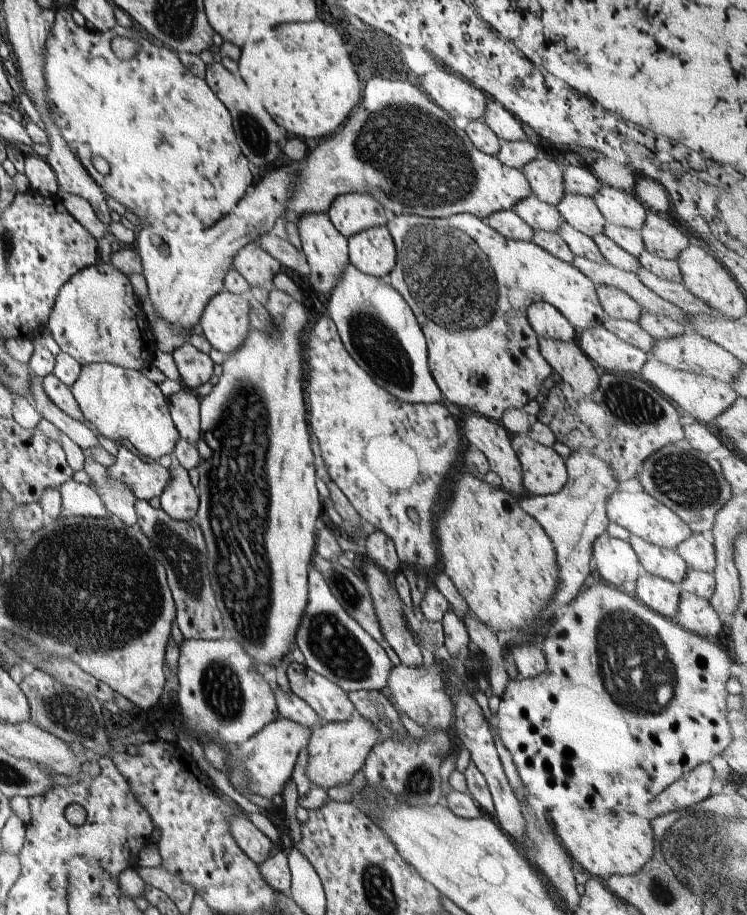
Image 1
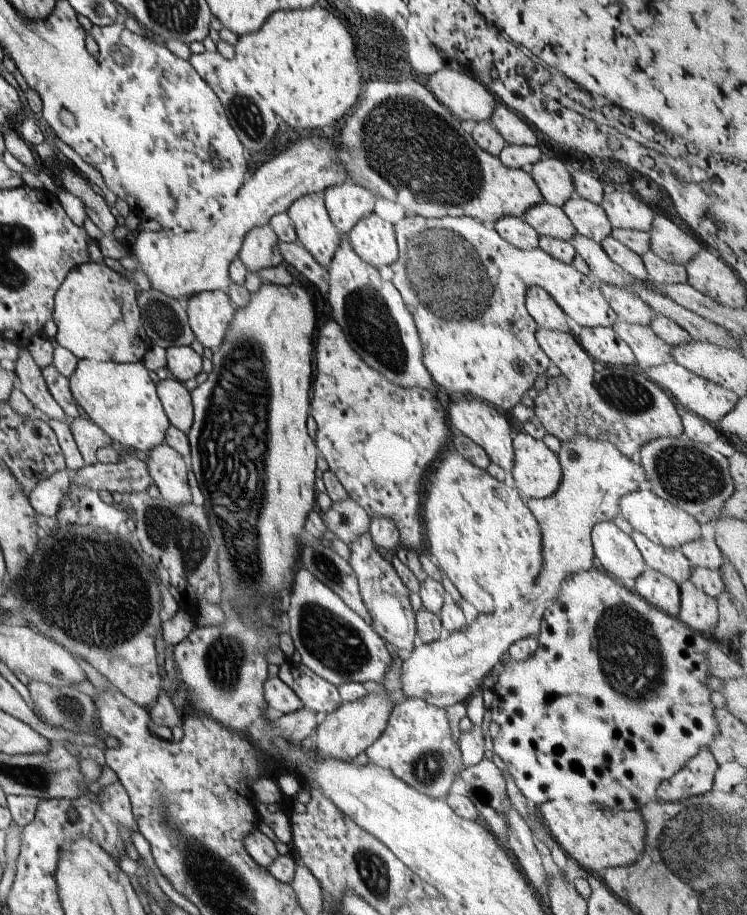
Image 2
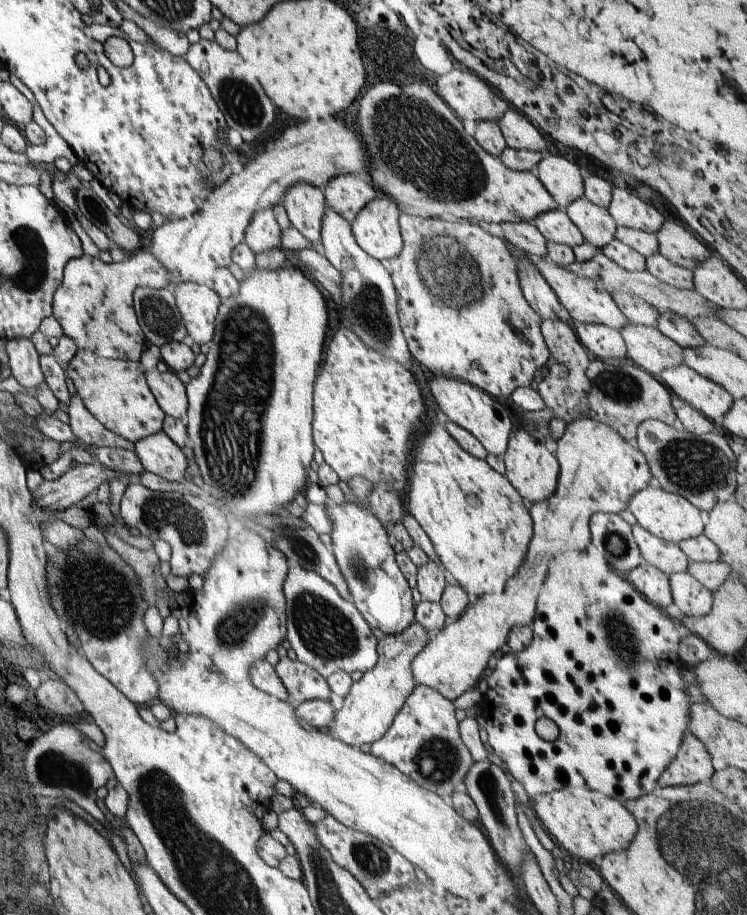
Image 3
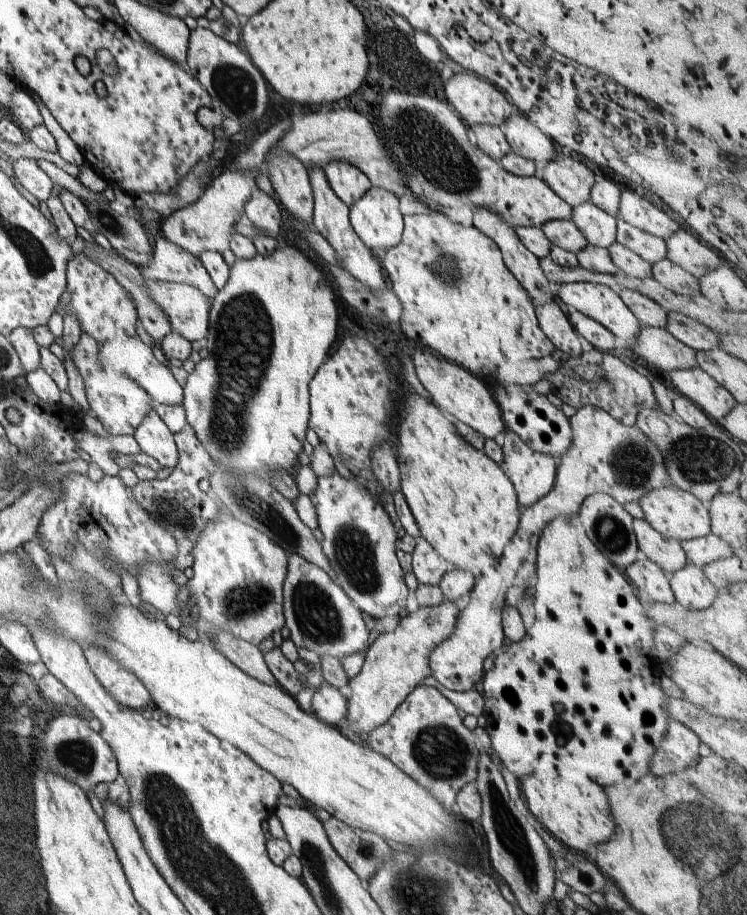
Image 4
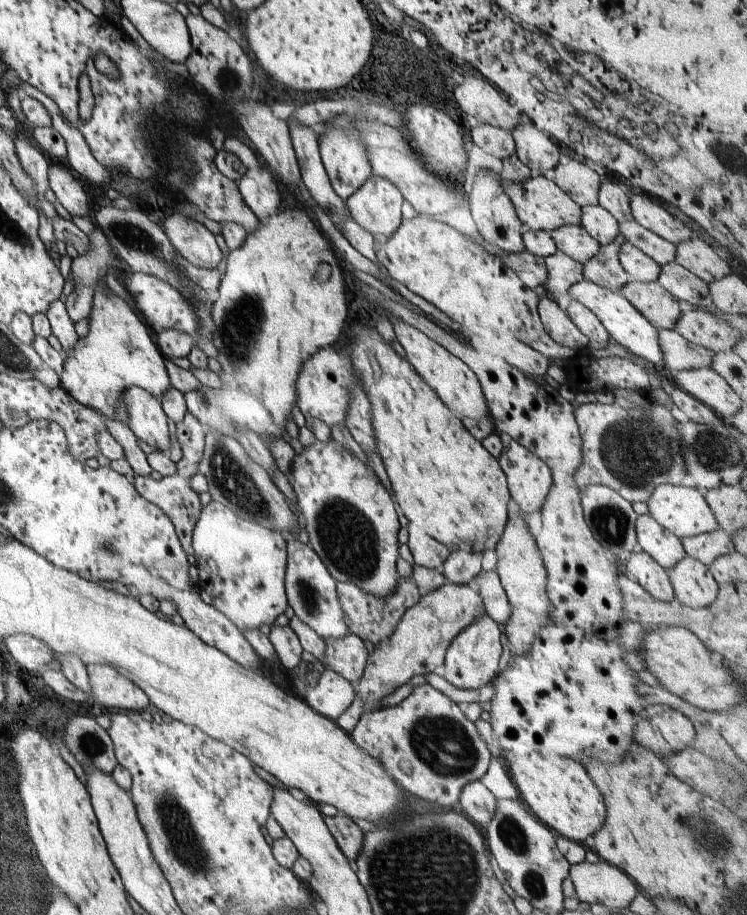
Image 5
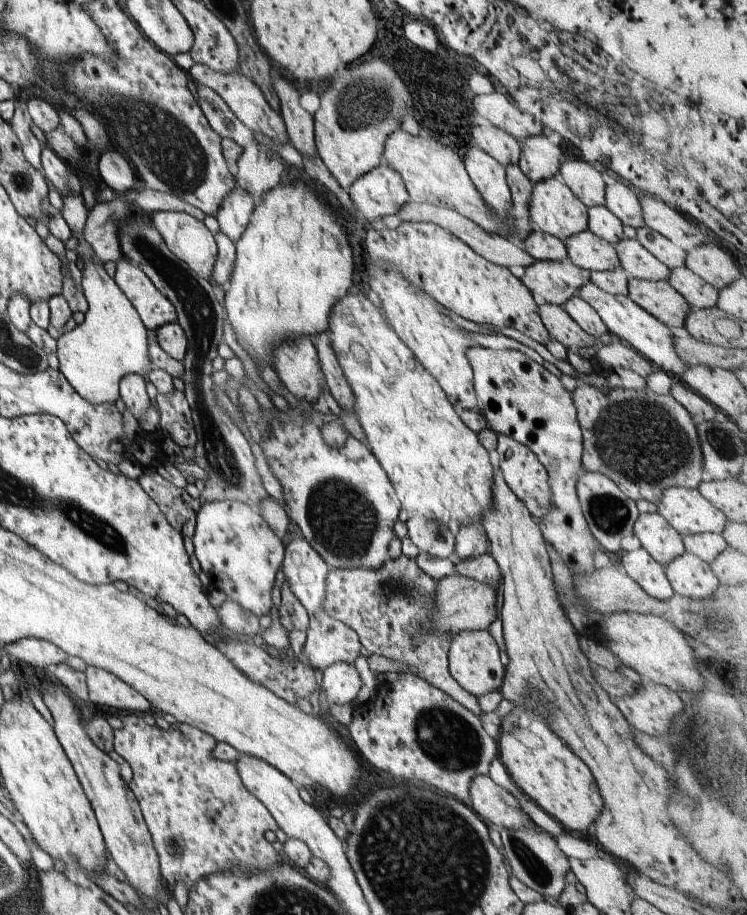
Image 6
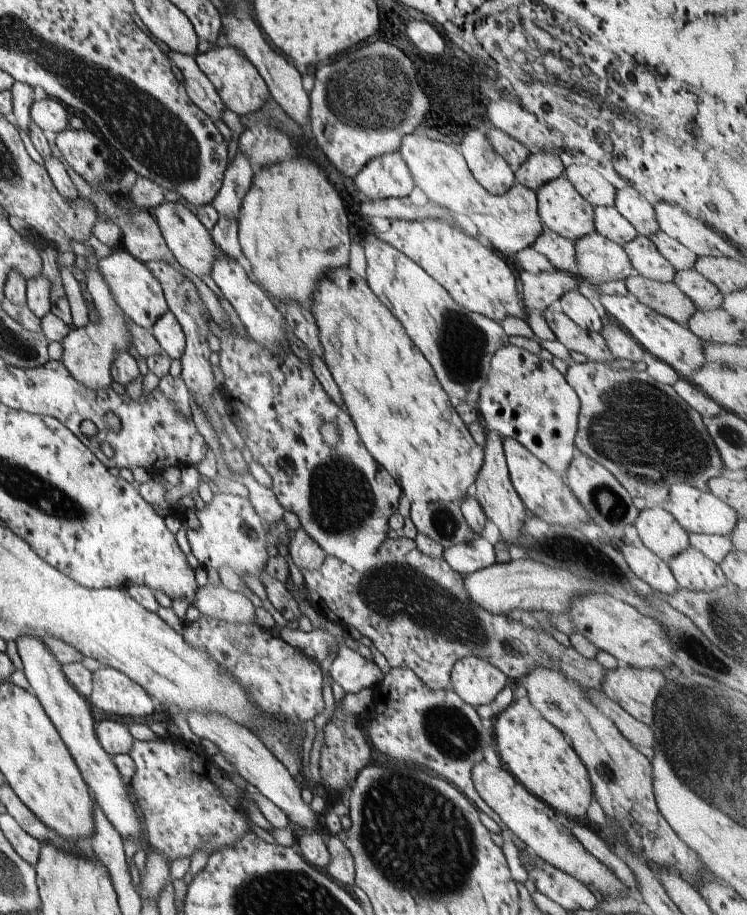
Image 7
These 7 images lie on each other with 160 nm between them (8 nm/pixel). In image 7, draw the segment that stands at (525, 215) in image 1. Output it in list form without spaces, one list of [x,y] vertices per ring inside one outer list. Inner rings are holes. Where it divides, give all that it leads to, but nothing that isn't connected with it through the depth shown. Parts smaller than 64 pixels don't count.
[[[594,231],[592,234],[579,238],[575,243],[578,274],[594,278],[596,282],[607,283],[612,281],[625,281],[635,273],[623,246]]]

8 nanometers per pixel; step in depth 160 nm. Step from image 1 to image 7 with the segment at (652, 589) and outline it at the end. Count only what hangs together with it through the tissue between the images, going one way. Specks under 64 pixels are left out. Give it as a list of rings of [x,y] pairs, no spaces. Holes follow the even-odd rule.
[[[627,541],[618,545],[628,566],[652,589],[664,595],[673,595],[679,589],[669,564],[658,558],[646,545],[634,546]]]

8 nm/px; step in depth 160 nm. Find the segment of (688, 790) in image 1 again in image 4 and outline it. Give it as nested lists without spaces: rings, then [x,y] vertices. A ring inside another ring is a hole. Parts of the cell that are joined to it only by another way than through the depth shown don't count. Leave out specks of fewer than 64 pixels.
[[[670,719],[667,722],[667,727],[664,736],[661,738],[660,744],[654,751],[653,757],[649,762],[649,770],[661,777],[666,773],[684,773],[687,766],[693,765],[701,756],[698,752],[701,740],[696,736],[693,730],[684,726],[677,720]]]

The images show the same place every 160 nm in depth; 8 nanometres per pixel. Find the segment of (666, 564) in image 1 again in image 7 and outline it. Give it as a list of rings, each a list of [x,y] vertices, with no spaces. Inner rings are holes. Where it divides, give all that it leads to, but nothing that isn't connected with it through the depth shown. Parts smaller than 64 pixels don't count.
[[[661,505],[648,506],[639,511],[634,524],[643,544],[667,563],[690,546],[689,533]]]

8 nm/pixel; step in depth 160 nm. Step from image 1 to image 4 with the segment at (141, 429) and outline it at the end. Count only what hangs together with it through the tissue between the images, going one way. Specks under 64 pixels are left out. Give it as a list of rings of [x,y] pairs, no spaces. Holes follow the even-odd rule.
[[[81,331],[79,341],[72,348],[74,362],[85,382],[85,391],[89,408],[103,424],[105,431],[112,435],[134,434],[145,414],[154,409],[155,402],[140,388],[134,380],[125,374],[113,372],[113,369],[98,361],[98,344],[89,334]]]

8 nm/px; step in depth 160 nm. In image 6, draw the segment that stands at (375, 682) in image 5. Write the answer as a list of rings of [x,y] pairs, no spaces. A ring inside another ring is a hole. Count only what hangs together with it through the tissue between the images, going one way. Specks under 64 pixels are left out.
[[[456,572],[441,578],[435,593],[435,607],[431,613],[431,628],[433,631],[448,631],[453,636],[463,631],[487,630],[498,617],[496,608],[497,588],[488,583],[481,583],[476,579]]]

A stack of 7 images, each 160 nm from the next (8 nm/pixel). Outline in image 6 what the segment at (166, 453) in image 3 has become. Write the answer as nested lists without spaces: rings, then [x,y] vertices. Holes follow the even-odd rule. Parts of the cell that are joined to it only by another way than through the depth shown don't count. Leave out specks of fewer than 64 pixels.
[[[126,373],[119,382],[119,397],[125,402],[125,406],[130,408],[137,420],[148,410],[149,406],[154,406],[146,393],[146,378],[138,373]]]

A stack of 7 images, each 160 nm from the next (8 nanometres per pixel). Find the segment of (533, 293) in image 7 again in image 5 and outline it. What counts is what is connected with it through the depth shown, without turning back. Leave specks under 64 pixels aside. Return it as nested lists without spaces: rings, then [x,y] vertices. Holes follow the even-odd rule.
[[[556,252],[545,258],[547,282],[544,286],[556,302],[560,296],[569,294],[569,288],[585,278],[583,264],[576,262],[567,254]]]

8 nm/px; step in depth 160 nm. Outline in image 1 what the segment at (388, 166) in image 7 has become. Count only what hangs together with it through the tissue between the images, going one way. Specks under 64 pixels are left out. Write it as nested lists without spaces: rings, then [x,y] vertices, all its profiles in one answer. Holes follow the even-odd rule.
[[[376,226],[348,238],[350,263],[360,272],[381,278],[396,266],[397,252],[387,226]]]

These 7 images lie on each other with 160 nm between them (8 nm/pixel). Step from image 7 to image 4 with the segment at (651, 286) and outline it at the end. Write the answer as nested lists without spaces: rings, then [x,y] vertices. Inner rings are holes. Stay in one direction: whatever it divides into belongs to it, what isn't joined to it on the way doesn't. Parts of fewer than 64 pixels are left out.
[[[623,288],[618,296],[624,301],[630,312],[641,322],[642,326],[667,328],[669,313],[654,299],[629,288]]]

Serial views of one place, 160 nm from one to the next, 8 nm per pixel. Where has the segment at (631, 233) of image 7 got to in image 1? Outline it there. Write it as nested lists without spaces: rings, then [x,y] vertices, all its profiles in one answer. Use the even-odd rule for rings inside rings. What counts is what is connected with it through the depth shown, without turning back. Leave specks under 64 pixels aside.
[[[565,193],[556,208],[572,228],[590,238],[602,233],[607,223],[592,197]]]

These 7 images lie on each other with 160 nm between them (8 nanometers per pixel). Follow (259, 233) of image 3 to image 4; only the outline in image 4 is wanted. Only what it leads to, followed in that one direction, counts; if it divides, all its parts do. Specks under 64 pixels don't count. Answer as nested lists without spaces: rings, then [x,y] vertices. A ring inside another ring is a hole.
[[[258,188],[244,203],[243,210],[260,231],[264,230],[266,234],[271,234],[274,239],[280,237],[282,212],[275,198]]]

